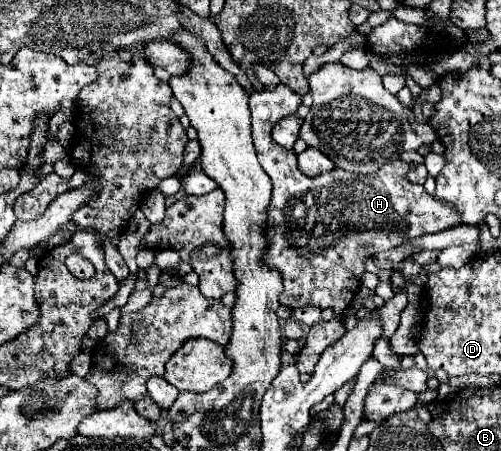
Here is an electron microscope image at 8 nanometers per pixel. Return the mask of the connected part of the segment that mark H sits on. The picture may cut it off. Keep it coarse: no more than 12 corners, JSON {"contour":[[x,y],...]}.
{"contour":[[266,66],[250,96],[272,180],[264,262],[280,304],[342,316],[376,254],[460,226],[406,180],[314,178],[270,136],[302,98]]}

